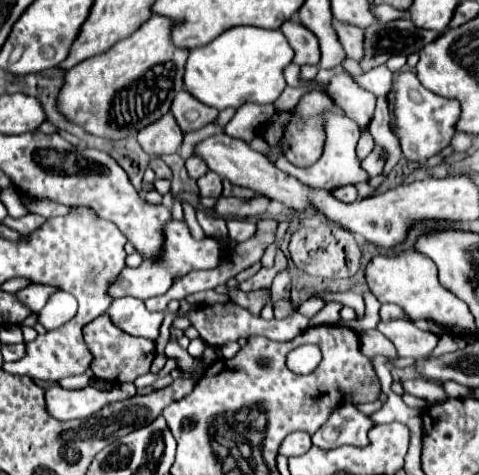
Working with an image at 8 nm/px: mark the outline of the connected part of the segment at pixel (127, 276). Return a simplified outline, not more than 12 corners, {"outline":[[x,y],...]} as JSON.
{"outline":[[185,221],[163,229],[163,256],[125,267],[109,295],[146,300],[176,277],[215,269],[217,239],[193,239]]}

